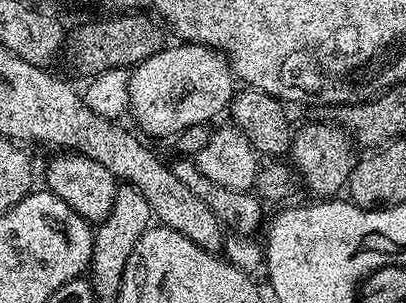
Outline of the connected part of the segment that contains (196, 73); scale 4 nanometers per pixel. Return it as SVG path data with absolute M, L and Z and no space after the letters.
M176 42L173 45L135 65L128 78L130 112L136 115L139 131L145 137L175 138L190 126L212 122L232 102L234 77L223 52L204 44Z

